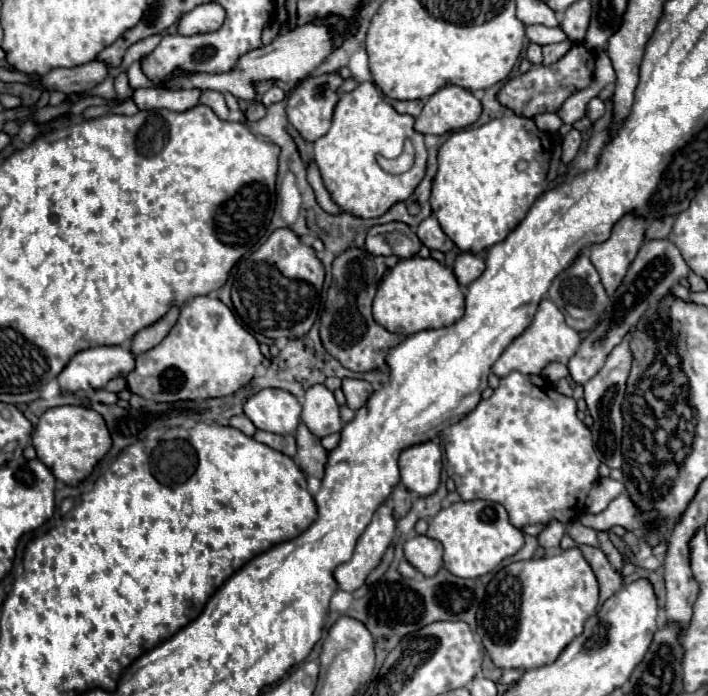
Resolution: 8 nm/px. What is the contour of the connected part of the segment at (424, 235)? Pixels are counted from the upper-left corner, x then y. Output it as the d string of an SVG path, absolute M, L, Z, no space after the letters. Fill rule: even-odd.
M427 217L425 221L421 221L421 225L417 227L417 237L429 249L437 249L443 253L453 249L453 241L441 231L439 221L435 217Z

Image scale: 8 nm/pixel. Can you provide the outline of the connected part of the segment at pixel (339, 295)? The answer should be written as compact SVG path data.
M347 249L333 261L333 279L335 289L331 289L329 299L325 301L325 311L321 315L321 341L323 347L345 367L355 373L363 371L387 371L387 353L389 349L401 343L397 333L389 333L381 327L371 313L371 303L377 291L379 281L387 273L387 269L397 265L397 257L375 257L365 249Z

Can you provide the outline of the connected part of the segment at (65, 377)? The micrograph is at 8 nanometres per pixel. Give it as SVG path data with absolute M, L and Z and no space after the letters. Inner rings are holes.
M93 347L93 349L85 349L85 351L79 351L77 355L73 355L73 359L59 373L57 381L59 381L59 387L63 393L95 391L95 389L103 389L111 379L123 377L129 371L133 371L133 363L135 363L135 357L125 347Z

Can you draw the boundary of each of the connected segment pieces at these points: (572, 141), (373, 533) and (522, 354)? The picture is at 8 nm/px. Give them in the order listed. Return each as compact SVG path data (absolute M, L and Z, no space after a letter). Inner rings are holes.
M571 129L565 139L563 139L563 155L561 155L561 161L565 165L569 165L573 161L573 157L577 155L579 151L579 145L581 145L581 133L577 129Z
M383 503L375 511L373 521L365 529L365 533L359 537L351 561L335 569L335 581L339 589L355 591L365 583L367 575L381 563L381 557L387 551L395 529L397 523L393 517L393 507L391 503Z
M543 299L537 307L537 313L531 321L531 325L501 353L501 357L495 361L493 365L493 373L497 377L505 377L509 375L511 371L519 371L519 373L531 373L531 375L539 375L541 369L553 361L559 361L559 363L567 363L577 347L579 347L581 339L579 339L579 333L575 329L571 329L567 323L565 323L565 315L555 307L553 301L549 299Z

